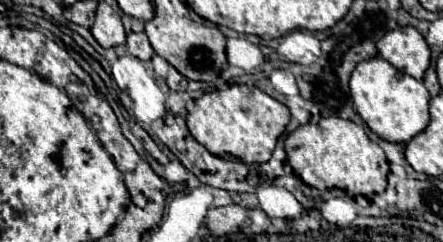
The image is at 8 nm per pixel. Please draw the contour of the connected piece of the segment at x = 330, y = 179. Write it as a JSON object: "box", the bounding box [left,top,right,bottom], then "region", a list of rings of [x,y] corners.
{"box":[284,117,388,197],"region":[[[324,117],[320,123],[306,123],[294,129],[284,143],[286,157],[294,173],[310,187],[332,189],[338,187],[348,193],[372,197],[386,189],[388,161],[380,145],[372,143],[362,125],[340,117]]]}

